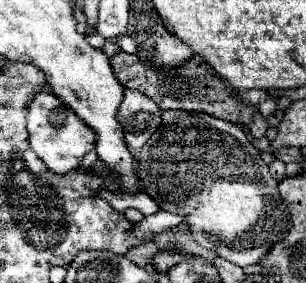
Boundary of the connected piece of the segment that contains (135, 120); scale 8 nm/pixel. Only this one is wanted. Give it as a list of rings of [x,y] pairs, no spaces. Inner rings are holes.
[[[124,91],[124,101],[116,117],[124,129],[124,141],[130,149],[140,149],[150,139],[160,125],[160,113],[162,109],[146,95],[140,95],[140,91]]]

